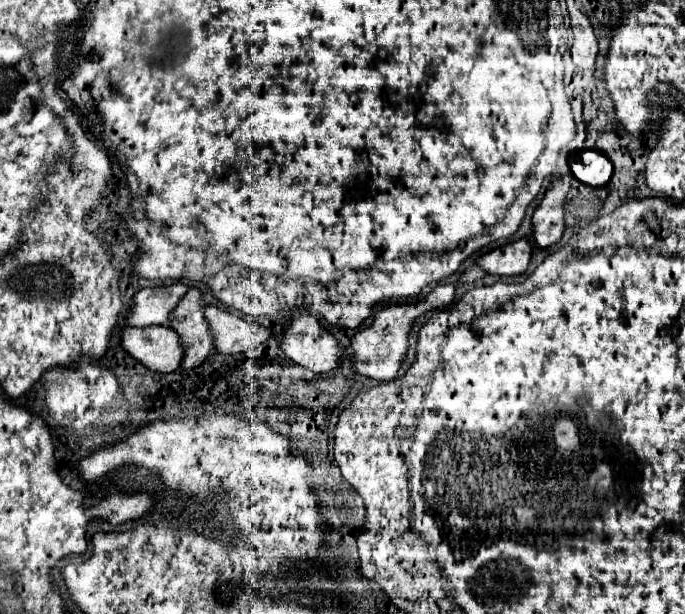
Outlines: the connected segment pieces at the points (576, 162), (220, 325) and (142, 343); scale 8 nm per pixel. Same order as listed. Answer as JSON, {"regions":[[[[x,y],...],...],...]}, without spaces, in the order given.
{"regions":[[[[576,150],[568,156],[574,178],[588,186],[606,186],[612,176],[612,162],[600,150]]],[[[204,306],[204,316],[218,354],[240,354],[258,348],[270,338],[270,330],[242,320],[218,306]]],[[[146,326],[122,330],[122,348],[154,372],[174,372],[182,362],[182,344],[172,328]]]]}

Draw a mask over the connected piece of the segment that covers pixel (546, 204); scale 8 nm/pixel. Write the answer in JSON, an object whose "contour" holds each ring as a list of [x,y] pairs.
{"contour":[[[564,174],[552,180],[552,184],[546,190],[544,200],[540,202],[540,206],[536,208],[534,216],[532,216],[532,224],[534,224],[534,240],[540,248],[548,248],[554,246],[564,232],[564,200],[566,194],[570,190],[570,182],[572,182],[572,174]]]}

